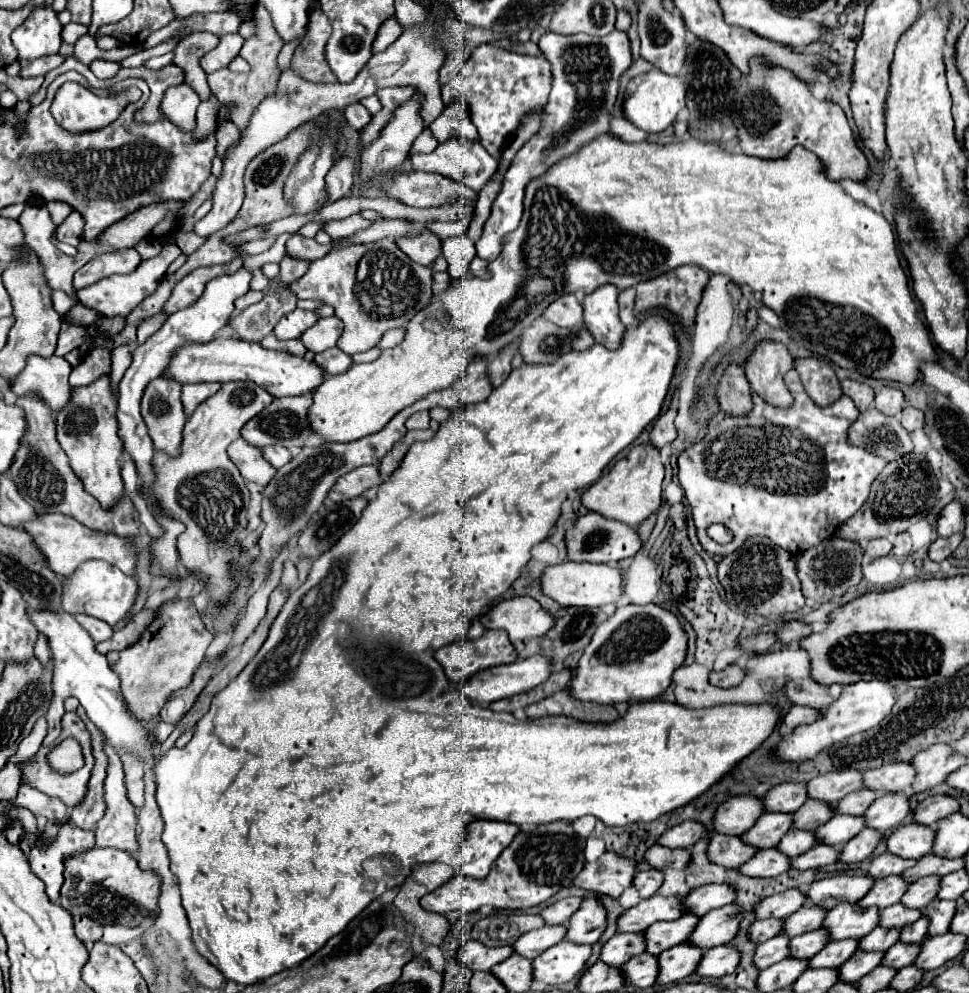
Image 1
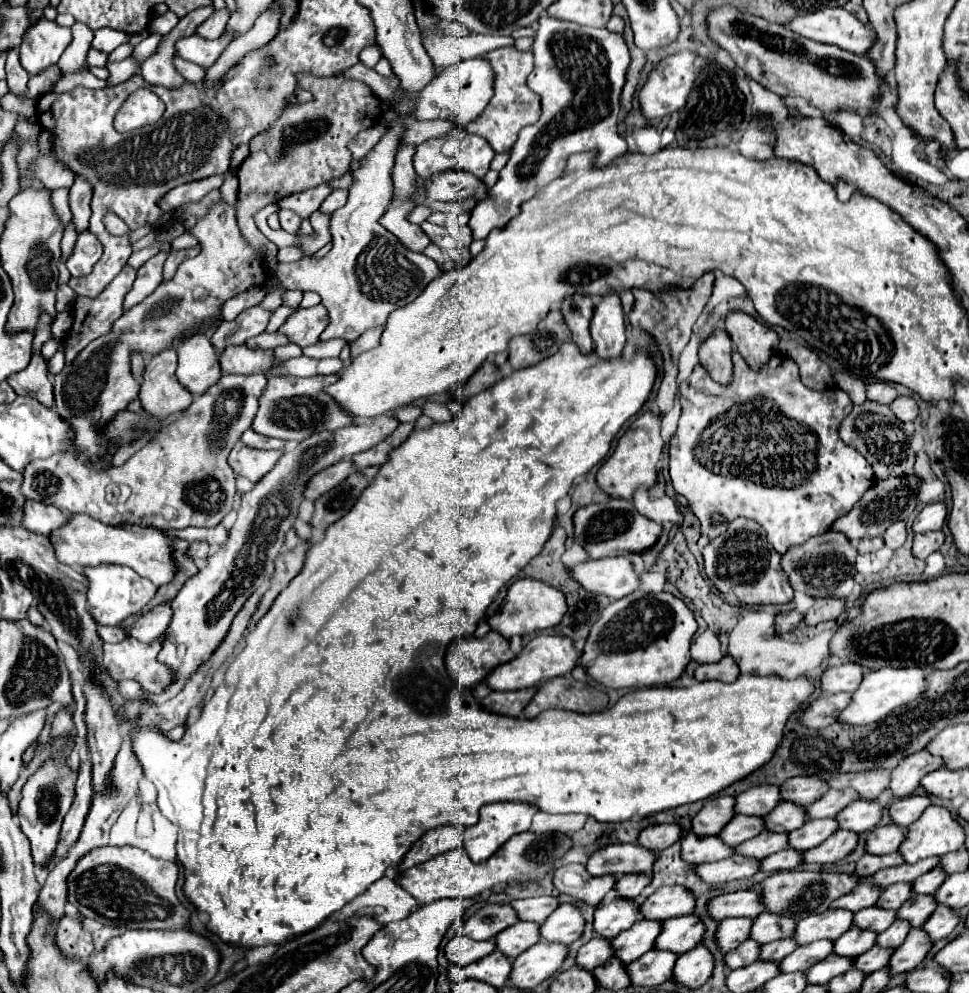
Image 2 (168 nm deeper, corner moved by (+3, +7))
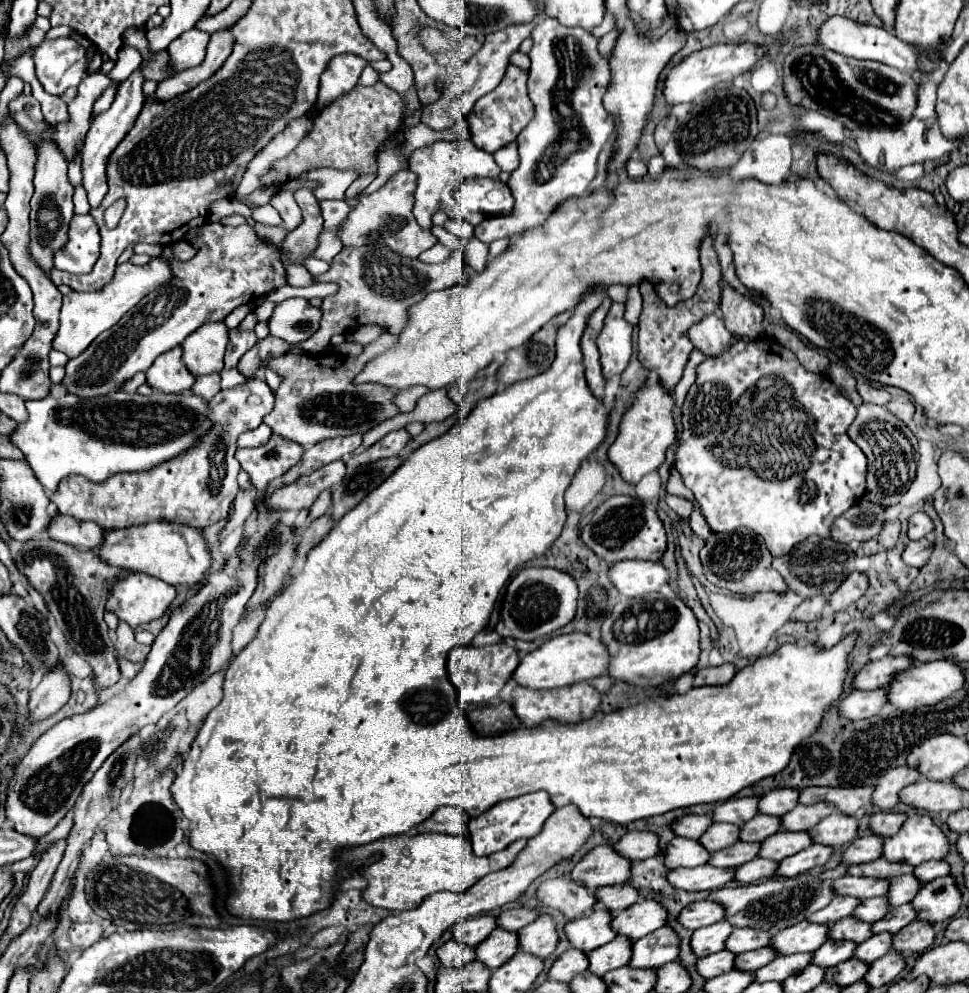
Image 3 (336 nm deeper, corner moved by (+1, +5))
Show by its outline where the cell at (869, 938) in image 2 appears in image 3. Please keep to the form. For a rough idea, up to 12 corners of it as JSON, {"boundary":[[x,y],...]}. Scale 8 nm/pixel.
{"boundary":[[826,941],[812,953],[812,965],[834,967],[852,957],[856,945]]}

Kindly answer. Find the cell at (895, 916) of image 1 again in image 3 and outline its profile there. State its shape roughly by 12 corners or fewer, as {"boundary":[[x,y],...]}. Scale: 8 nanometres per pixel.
{"boundary":[[852,917],[828,927],[832,941],[862,943],[870,925]]}

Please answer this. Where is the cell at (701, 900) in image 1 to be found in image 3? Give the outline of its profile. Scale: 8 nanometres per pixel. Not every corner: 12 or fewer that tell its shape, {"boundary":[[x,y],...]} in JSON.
{"boundary":[[642,901],[616,913],[610,927],[634,943],[666,923],[666,909]]}

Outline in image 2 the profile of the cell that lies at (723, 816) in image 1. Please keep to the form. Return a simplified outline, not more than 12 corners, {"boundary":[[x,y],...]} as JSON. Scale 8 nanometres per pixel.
{"boundary":[[736,797],[706,801],[692,819],[696,835],[718,835],[736,815]]}

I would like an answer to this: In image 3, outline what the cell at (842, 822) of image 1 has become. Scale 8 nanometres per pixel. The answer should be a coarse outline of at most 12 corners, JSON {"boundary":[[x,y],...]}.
{"boundary":[[780,831],[760,843],[758,857],[782,861],[810,847],[812,839]]}

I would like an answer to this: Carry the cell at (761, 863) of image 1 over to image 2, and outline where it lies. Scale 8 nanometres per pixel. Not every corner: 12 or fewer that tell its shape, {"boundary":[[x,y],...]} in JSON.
{"boundary":[[744,855],[702,863],[698,875],[710,885],[750,879],[760,861]]}

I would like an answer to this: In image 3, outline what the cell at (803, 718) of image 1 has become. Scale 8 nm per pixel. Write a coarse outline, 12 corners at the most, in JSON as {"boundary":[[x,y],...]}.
{"boundary":[[888,689],[854,691],[838,709],[856,721],[878,715]]}

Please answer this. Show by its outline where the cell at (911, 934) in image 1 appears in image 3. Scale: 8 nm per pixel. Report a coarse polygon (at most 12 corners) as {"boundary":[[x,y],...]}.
{"boundary":[[890,933],[872,935],[854,949],[854,959],[872,963],[888,953]]}

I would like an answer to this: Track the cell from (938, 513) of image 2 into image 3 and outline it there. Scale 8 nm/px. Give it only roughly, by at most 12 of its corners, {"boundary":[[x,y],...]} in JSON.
{"boundary":[[914,513],[908,521],[908,539],[924,539],[934,525],[926,513]]}

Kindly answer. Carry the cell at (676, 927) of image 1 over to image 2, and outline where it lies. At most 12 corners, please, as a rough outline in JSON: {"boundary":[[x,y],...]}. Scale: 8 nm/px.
{"boundary":[[640,919],[612,939],[618,959],[632,963],[654,949],[664,921]]}

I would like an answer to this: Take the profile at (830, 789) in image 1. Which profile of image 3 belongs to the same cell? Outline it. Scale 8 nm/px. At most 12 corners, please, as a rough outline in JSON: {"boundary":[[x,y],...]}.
{"boundary":[[798,789],[760,797],[758,813],[782,817],[798,805]]}

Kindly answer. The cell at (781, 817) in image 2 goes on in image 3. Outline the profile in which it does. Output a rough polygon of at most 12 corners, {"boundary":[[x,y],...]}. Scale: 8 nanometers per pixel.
{"boundary":[[756,815],[740,827],[740,841],[760,843],[780,831],[778,817]]}

